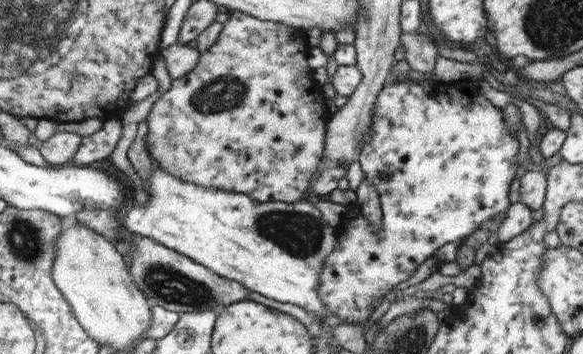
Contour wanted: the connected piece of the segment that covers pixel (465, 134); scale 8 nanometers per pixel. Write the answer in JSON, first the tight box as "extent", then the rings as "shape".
{"extent":[318,80,518,324],"shape":[[[407,80],[405,82],[394,82],[387,85],[378,93],[376,103],[373,105],[373,122],[369,125],[366,133],[363,135],[362,151],[358,157],[360,170],[362,170],[363,179],[368,179],[376,190],[379,199],[379,207],[381,210],[380,226],[378,228],[368,229],[368,225],[364,223],[364,216],[354,215],[350,219],[350,213],[345,213],[344,219],[348,219],[348,225],[342,225],[342,235],[339,241],[335,243],[333,253],[327,255],[325,265],[321,271],[321,277],[318,279],[318,295],[322,299],[323,304],[333,313],[336,322],[344,322],[349,324],[359,324],[365,322],[370,314],[371,305],[380,297],[386,295],[400,281],[409,279],[414,273],[414,267],[418,267],[420,263],[426,261],[428,257],[435,254],[438,247],[442,247],[443,243],[462,242],[463,239],[474,232],[479,227],[485,227],[491,222],[495,215],[500,212],[506,212],[510,201],[508,201],[508,187],[518,171],[518,163],[516,163],[516,153],[518,153],[518,141],[516,137],[508,135],[507,125],[503,119],[500,119],[500,111],[490,105],[482,95],[478,95],[472,89],[462,89],[456,85],[446,85],[446,94],[438,92],[434,87],[432,91],[426,93],[424,87],[415,81]]]}

